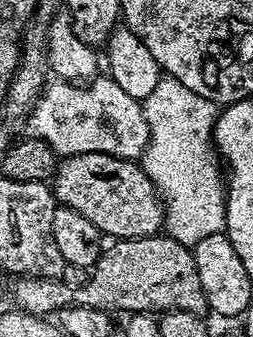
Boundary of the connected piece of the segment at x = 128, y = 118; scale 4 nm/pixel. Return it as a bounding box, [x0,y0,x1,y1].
[25,77,150,160]

